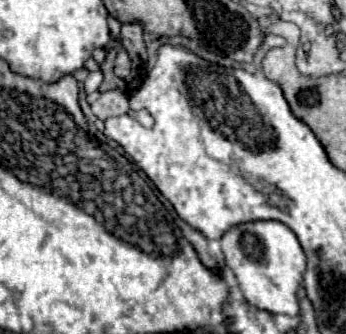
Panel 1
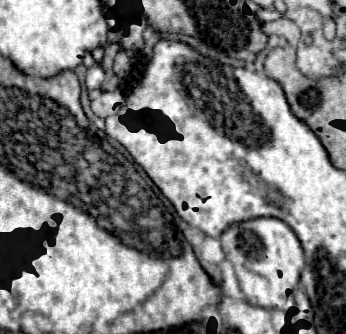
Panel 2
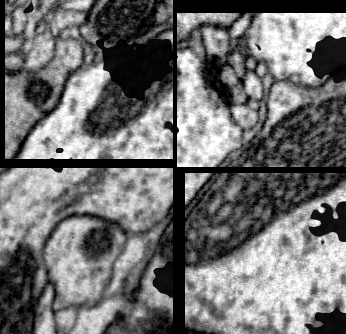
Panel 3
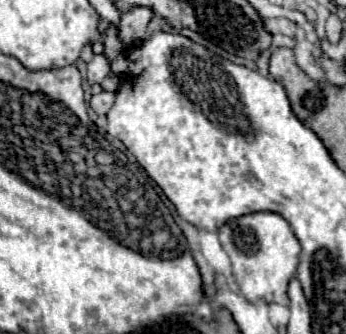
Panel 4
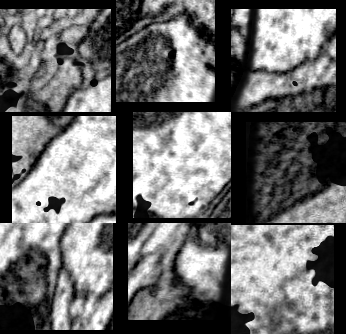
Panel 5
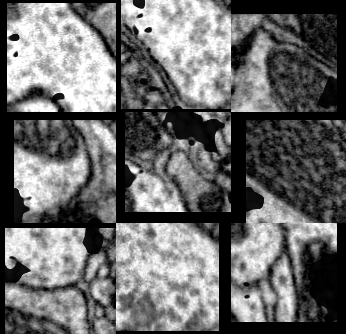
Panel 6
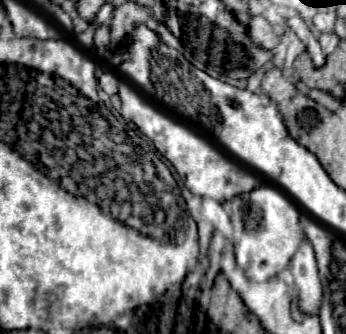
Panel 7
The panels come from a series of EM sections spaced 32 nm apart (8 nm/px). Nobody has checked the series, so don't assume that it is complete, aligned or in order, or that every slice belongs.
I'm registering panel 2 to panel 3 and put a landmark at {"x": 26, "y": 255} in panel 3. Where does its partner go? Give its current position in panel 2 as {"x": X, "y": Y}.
{"x": 319, "y": 254}

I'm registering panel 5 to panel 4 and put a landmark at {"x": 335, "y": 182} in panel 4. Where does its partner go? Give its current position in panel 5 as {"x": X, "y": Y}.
{"x": 33, "y": 187}

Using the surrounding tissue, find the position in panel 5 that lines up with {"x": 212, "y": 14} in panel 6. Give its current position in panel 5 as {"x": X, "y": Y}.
{"x": 179, "y": 125}

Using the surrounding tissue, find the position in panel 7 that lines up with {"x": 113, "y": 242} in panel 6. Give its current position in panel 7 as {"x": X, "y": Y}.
{"x": 100, "y": 27}

